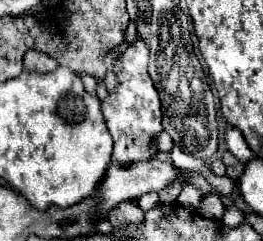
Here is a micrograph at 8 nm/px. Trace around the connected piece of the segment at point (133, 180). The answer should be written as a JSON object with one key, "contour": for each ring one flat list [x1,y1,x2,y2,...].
{"contour":[[159,159,133,163,133,167,119,167,117,163,111,163,101,187,95,191,95,195,101,199,99,213,103,213,103,209,115,207,121,201,139,199,145,193,159,193,175,181,187,183,185,175,181,175,173,163]]}

